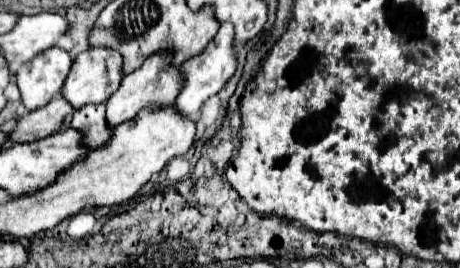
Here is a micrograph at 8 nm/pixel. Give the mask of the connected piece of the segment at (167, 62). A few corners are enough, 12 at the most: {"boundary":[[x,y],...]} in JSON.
{"boundary":[[169,51],[123,77],[107,101],[113,129],[145,107],[173,105],[181,73]]}

